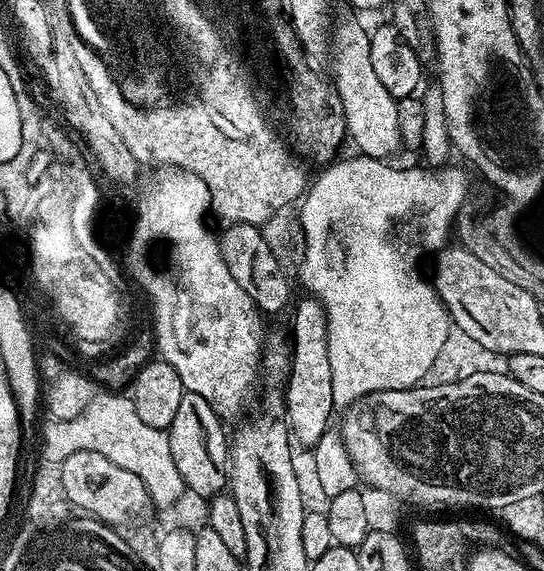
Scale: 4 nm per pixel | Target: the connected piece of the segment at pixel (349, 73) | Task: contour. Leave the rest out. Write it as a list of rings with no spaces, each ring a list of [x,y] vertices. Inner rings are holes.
[[[342,20],[333,25],[332,28],[332,52],[334,48],[334,74],[332,80],[339,92],[340,100],[343,102],[344,114],[347,120],[349,139],[359,147],[363,155],[389,159],[398,148],[401,149],[402,138],[400,134],[400,118],[398,117],[398,101],[380,83],[380,77],[372,66],[372,54],[370,53],[370,32],[362,29],[354,20]]]

